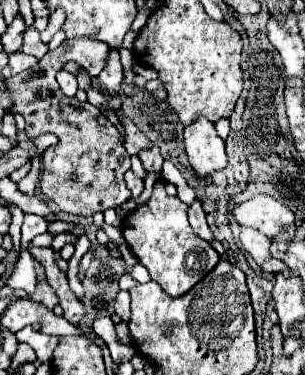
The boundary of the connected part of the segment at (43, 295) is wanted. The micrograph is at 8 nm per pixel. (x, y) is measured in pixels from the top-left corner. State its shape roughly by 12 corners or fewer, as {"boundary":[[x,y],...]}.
{"boundary":[[47,281],[37,284],[32,300],[42,302],[50,310],[58,304]]}

